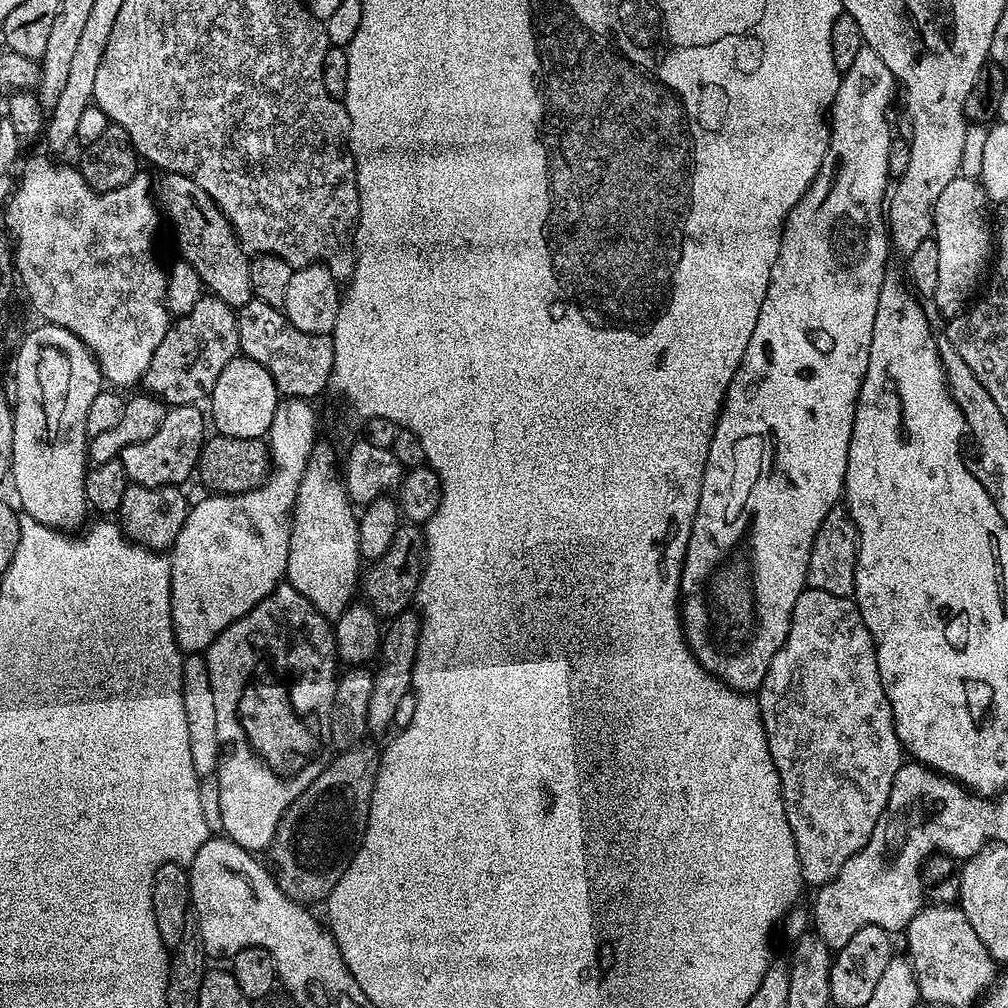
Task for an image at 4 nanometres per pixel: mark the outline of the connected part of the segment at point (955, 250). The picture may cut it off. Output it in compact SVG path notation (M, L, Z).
M957 176L949 182L946 190L942 190L942 194L938 194L938 202L932 213L934 238L938 242L938 290L934 303L944 318L958 316L965 311L966 305L973 299L972 291L984 267L987 264L989 267L994 232L988 229L988 207L990 201L984 193L983 184L967 180L965 176Z

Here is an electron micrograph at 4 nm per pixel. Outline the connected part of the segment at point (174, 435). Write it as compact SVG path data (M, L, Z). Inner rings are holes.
M177 404L169 407L162 418L162 426L158 426L158 430L154 430L154 434L150 434L150 438L146 438L146 442L134 442L132 446L126 446L121 450L118 458L122 462L131 483L150 486L151 488L161 488L167 484L183 485L183 480L188 480L191 476L193 479L200 462L200 451L203 450L206 439L206 433L204 433L206 412L205 409L203 412L200 408L203 407L196 404Z

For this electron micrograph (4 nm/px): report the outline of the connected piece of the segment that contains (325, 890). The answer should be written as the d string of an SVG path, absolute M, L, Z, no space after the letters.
M359 744L345 747L341 751L345 751L341 756L333 755L329 759L322 774L318 774L318 778L310 782L307 790L284 811L276 837L271 842L270 853L272 852L273 864L271 867L274 869L276 883L291 900L305 906L312 906L315 900L327 901L338 878L342 878L346 866L352 861L352 856L360 847L360 840L364 837L370 814L372 791L376 788L376 775L380 769L381 749L375 748L372 744Z

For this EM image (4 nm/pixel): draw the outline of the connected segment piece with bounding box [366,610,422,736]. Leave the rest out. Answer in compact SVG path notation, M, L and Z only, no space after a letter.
M409 610L399 612L398 615L391 617L392 624L383 629L382 643L380 645L379 659L384 660L384 664L377 663L372 677L372 689L370 690L370 710L366 710L368 719L368 732L371 735L380 736L392 724L392 719L400 712L403 706L403 696L413 691L414 671L413 666L418 654L422 635L420 633L421 617L414 614L415 611Z

